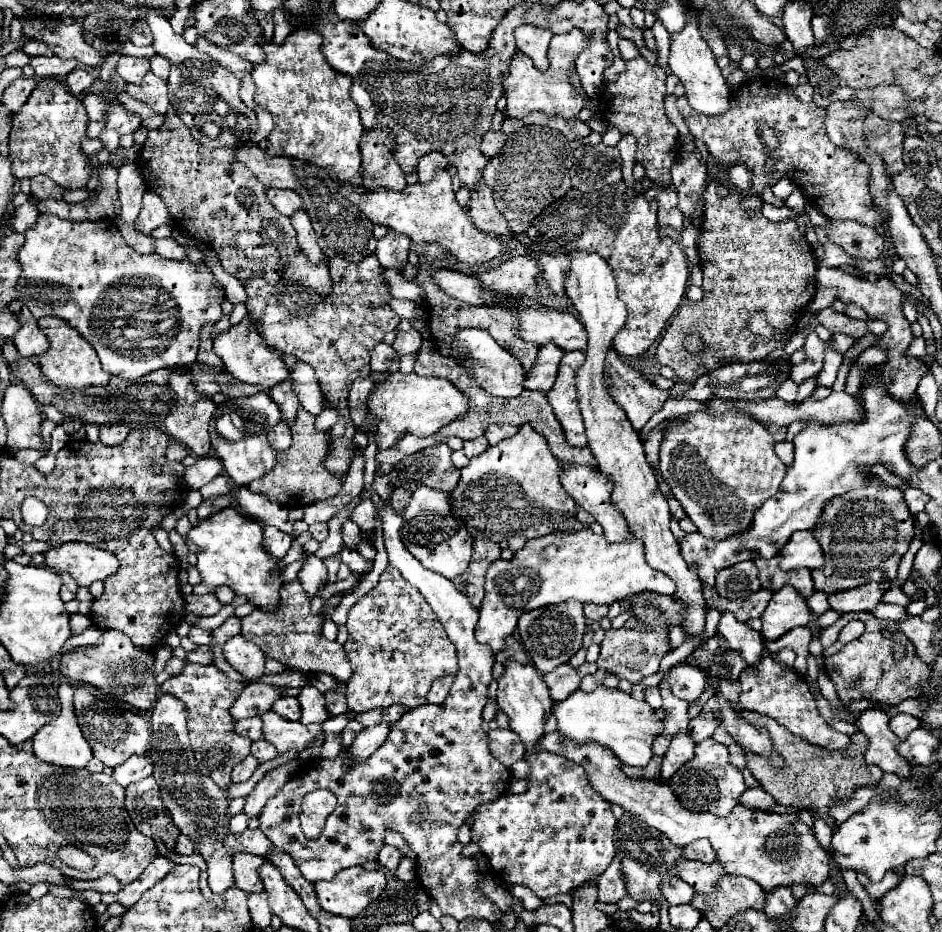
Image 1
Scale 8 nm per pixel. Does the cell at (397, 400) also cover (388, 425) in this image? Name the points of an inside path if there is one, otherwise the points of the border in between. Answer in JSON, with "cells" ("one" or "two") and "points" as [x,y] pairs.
{"cells":"one","points":[[394,413]]}

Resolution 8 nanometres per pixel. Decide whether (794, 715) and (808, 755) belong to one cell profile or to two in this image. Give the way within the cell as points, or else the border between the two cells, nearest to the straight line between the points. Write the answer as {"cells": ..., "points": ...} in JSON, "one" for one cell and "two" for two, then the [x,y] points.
{"cells":"two","points":[[767,716],[776,720],[795,736],[800,736],[809,744],[821,746],[821,748],[826,748],[827,750],[835,750]]}

